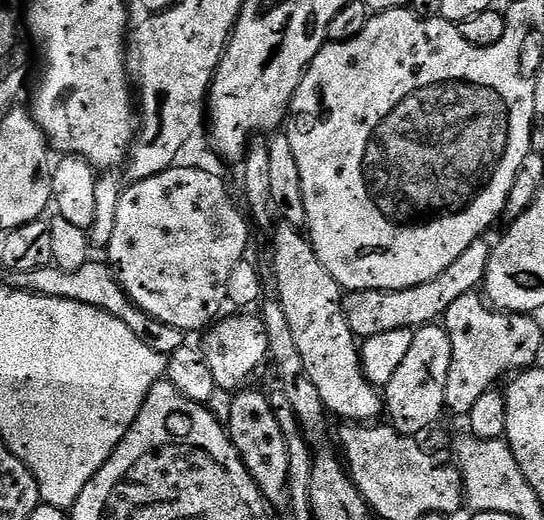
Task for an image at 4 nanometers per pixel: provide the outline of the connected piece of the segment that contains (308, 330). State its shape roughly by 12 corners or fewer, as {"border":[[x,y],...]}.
{"border":[[275,233],[277,300],[328,414],[371,423],[345,290],[310,236]]}

